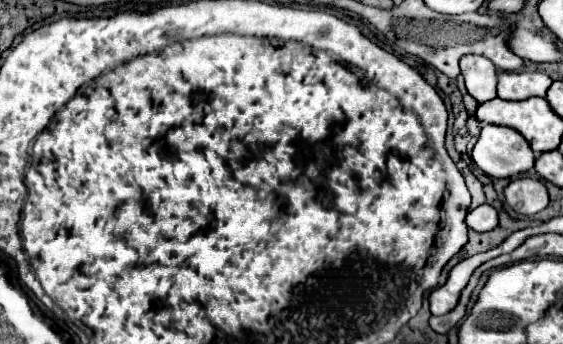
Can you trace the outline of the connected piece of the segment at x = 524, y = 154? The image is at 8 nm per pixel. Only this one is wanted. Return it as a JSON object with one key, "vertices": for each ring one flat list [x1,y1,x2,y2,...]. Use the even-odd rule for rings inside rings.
{"vertices":[[484,126,470,156,492,178,512,178,534,166,534,152,526,138,508,126]]}

